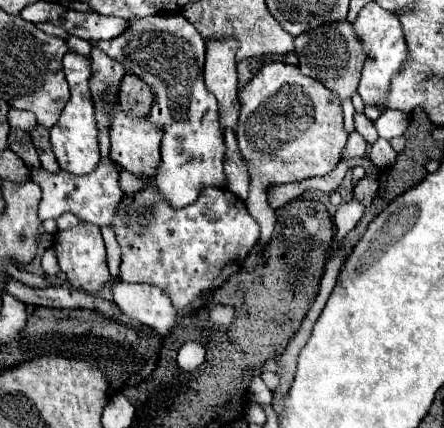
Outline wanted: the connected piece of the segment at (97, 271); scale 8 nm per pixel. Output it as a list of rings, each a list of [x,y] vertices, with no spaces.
[[[81,222],[73,230],[63,230],[63,232],[59,232],[59,236],[55,236],[53,248],[57,252],[59,266],[67,274],[69,284],[73,288],[87,290],[87,292],[99,292],[111,280],[111,274],[107,268],[105,242],[103,242],[99,226],[93,226],[89,222]]]

